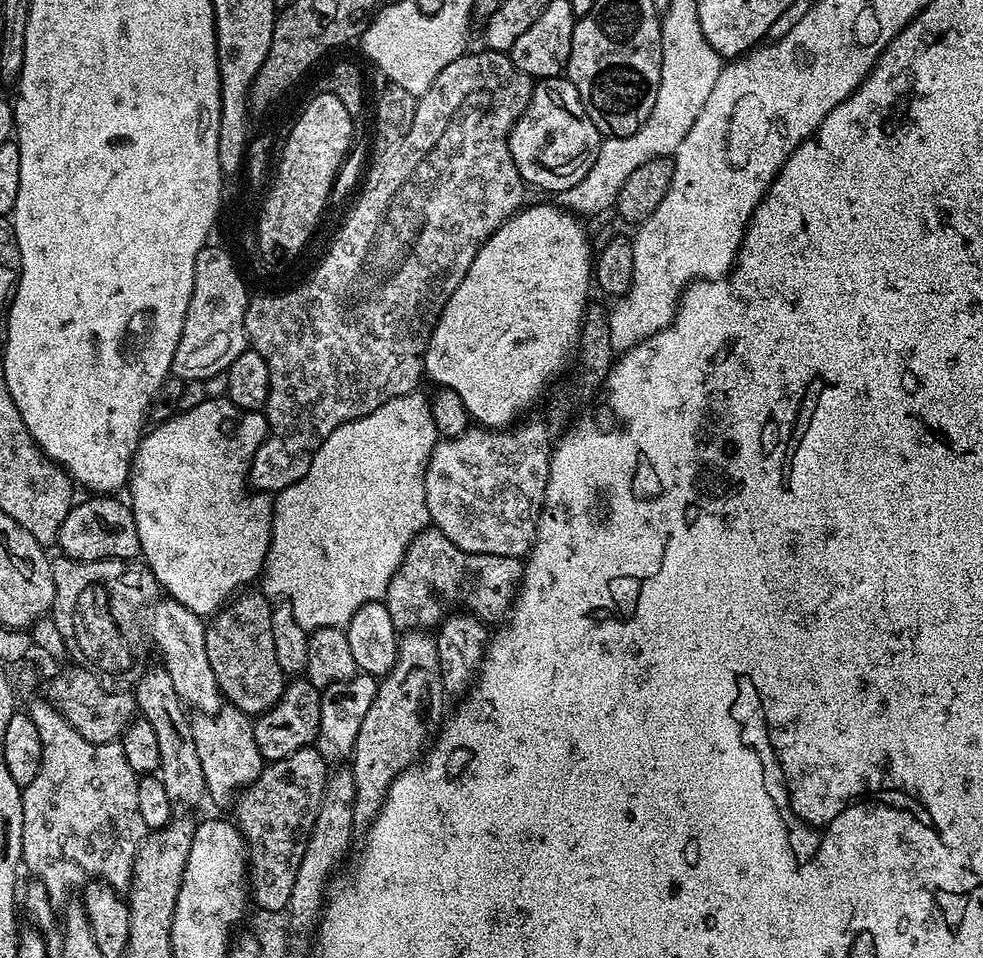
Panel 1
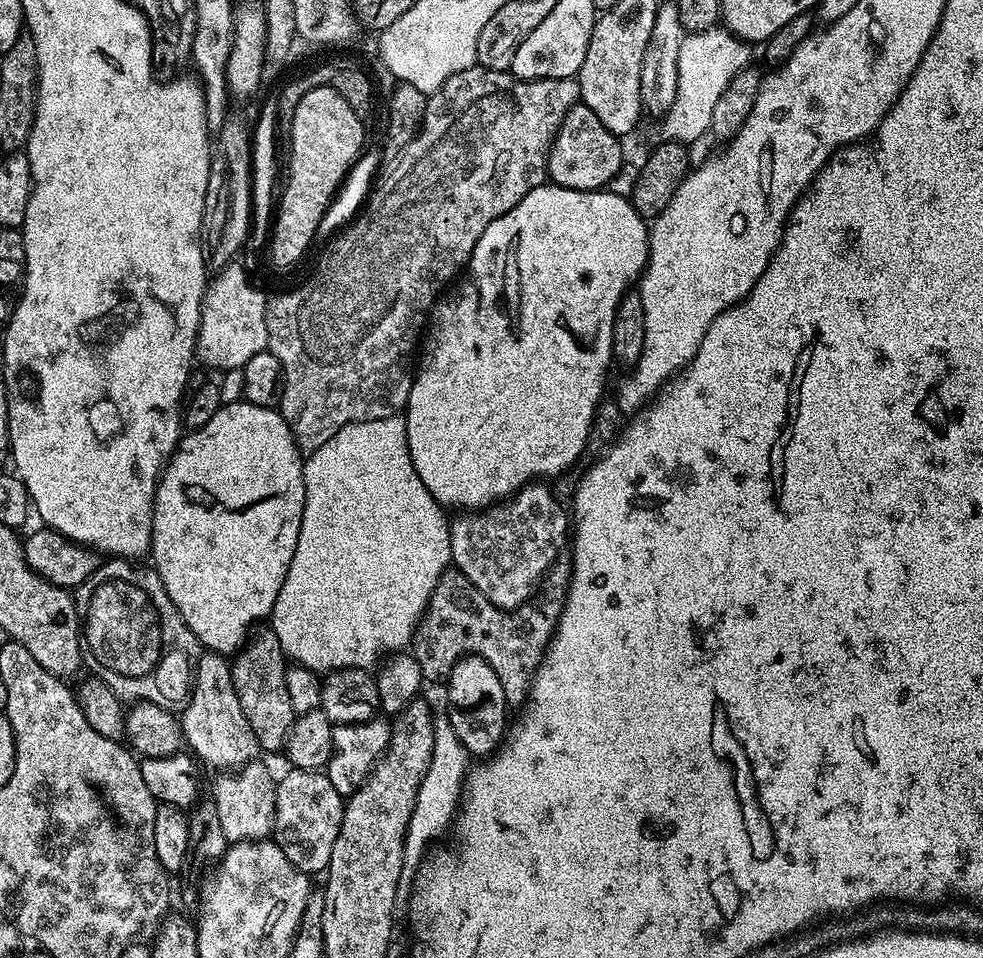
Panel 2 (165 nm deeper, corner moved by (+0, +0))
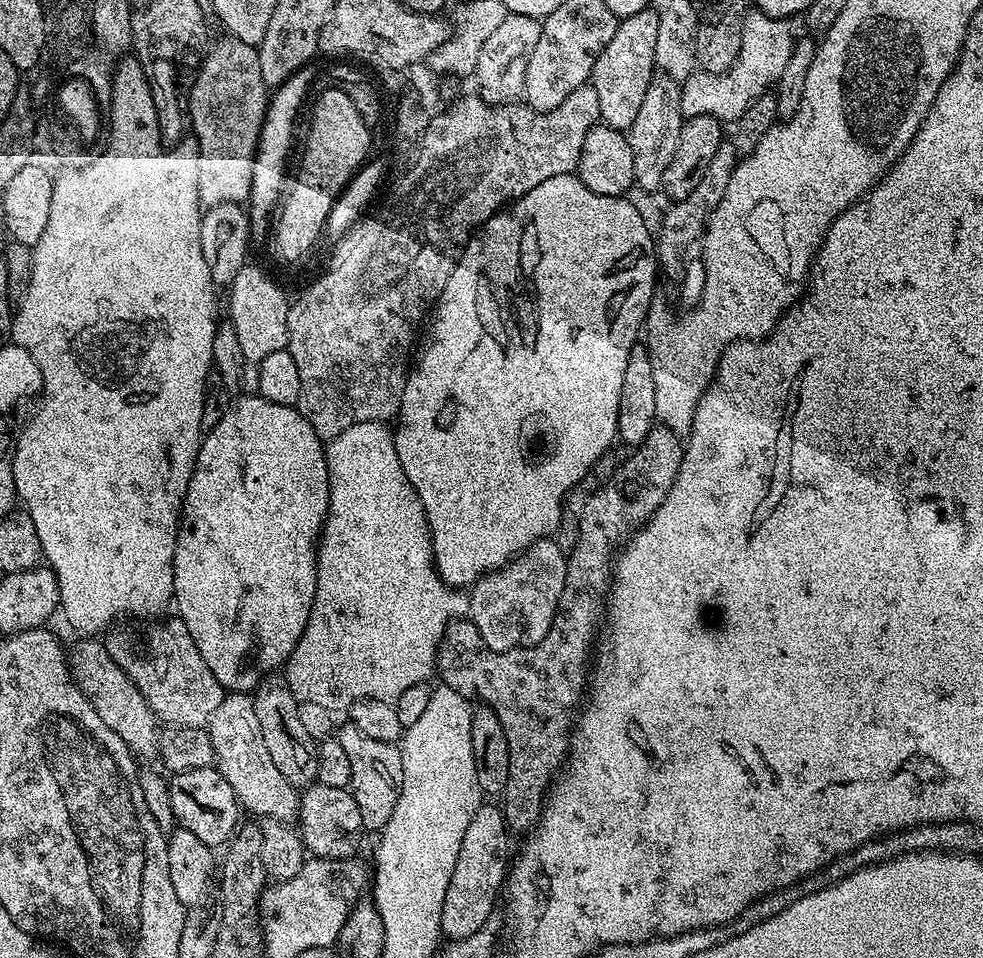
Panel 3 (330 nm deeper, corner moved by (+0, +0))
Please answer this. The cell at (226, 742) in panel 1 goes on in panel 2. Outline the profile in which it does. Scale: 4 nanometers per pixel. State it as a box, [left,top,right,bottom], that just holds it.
[210,762,276,842]

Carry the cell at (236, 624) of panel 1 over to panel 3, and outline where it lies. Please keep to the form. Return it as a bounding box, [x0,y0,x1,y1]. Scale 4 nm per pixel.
[254,675,318,790]

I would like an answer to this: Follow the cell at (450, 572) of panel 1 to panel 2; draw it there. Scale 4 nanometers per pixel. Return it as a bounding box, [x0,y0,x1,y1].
[410,554,572,705]

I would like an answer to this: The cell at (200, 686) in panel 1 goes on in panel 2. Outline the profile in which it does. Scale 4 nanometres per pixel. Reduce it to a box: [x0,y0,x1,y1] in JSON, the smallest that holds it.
[180,651,257,770]

